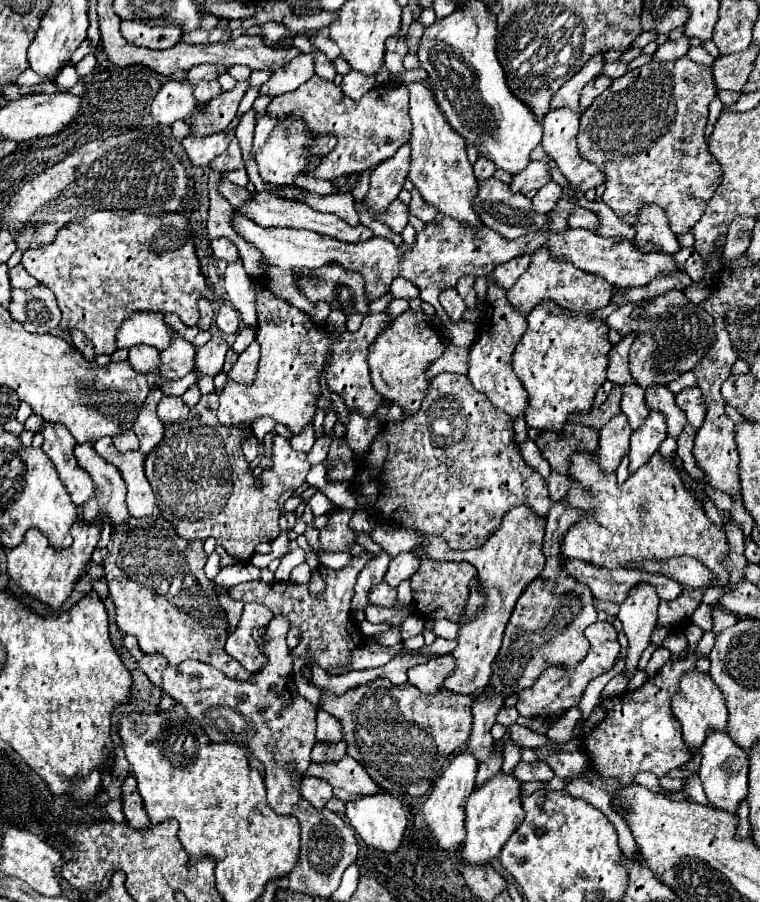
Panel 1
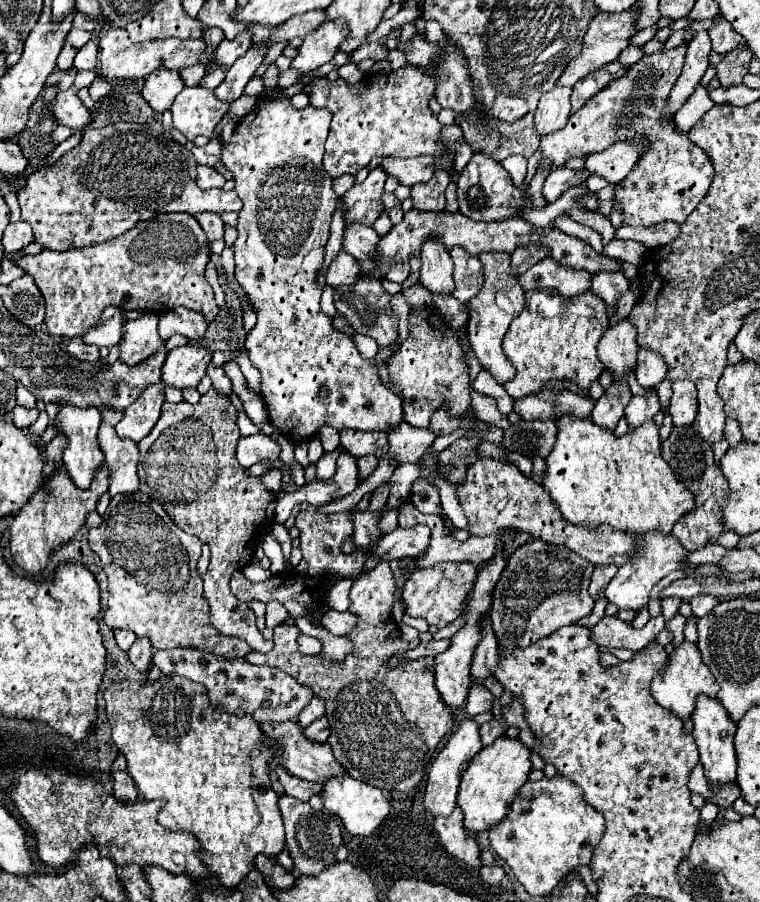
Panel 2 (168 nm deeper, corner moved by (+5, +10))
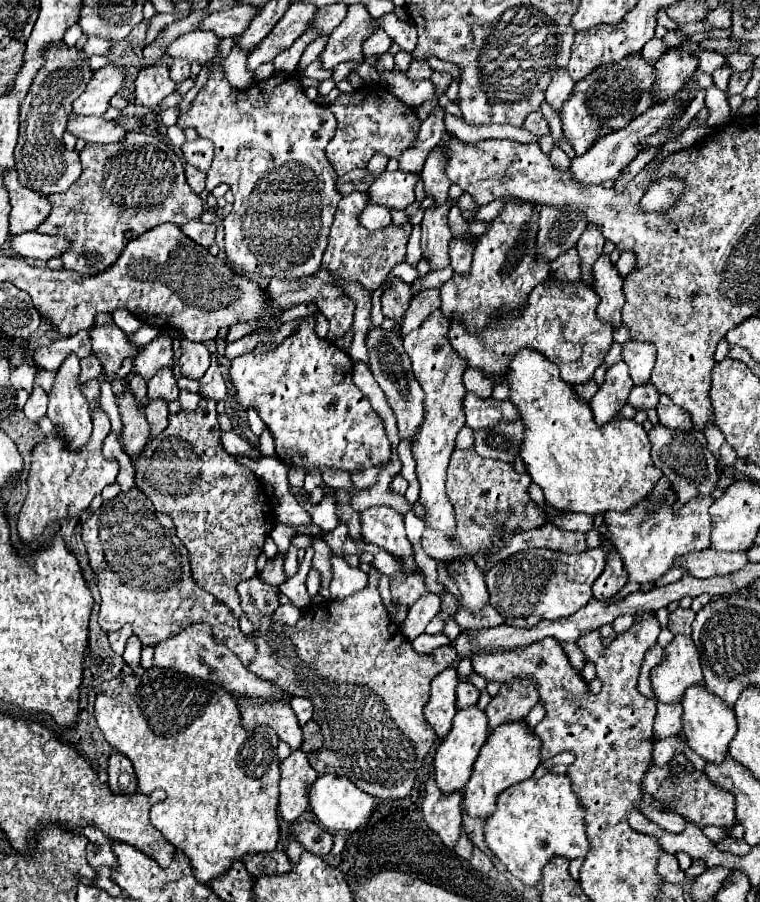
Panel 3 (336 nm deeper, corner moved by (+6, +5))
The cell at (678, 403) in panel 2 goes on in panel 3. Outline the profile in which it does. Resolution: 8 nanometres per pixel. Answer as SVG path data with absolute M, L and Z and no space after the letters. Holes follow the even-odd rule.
M669 396L659 398L657 412L659 412L661 424L667 428L679 428L679 430L691 430L693 428L691 414L687 410L681 410L681 406L673 404L673 400Z

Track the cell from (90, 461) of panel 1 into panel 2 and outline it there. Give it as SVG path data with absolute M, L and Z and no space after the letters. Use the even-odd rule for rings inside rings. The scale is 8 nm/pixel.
M60 405L58 409L58 415L56 415L56 421L54 421L54 427L58 433L62 433L68 443L62 451L62 461L72 477L72 481L80 487L80 489L88 489L92 477L94 477L94 471L98 467L104 465L104 453L100 449L100 443L98 443L98 427L100 427L100 411L96 407L76 407L76 405Z

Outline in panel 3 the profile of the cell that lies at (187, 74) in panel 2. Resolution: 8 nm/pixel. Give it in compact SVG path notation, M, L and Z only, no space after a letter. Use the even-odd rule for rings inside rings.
M175 60L171 66L169 66L169 70L171 70L171 78L179 84L179 82L183 82L185 78L189 78L189 62L185 62L185 60Z

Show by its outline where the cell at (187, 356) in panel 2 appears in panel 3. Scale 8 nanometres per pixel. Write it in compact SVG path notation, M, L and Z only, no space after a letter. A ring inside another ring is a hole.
M171 366L161 368L161 370L147 382L147 396L149 396L149 400L153 400L153 398L165 398L167 402L179 398L177 376L173 374L173 368L171 368Z

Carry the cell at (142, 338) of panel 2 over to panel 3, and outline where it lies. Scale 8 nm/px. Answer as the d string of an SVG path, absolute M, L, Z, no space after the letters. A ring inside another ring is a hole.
M115 324L93 326L91 338L93 338L93 354L101 360L109 376L115 376L119 372L125 358L137 356L143 350Z

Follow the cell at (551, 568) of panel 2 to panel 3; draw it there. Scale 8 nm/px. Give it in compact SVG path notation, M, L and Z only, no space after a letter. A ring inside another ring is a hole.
M529 548L517 554L511 554L505 562L497 562L491 570L485 572L485 582L489 590L489 604L505 618L505 622L521 628L531 628L541 620L557 620L569 614L575 614L581 610L581 606L587 606L587 602L593 598L591 586L597 580L597 576L605 568L605 552L601 548L591 548L581 554L565 554L559 550L549 548Z

